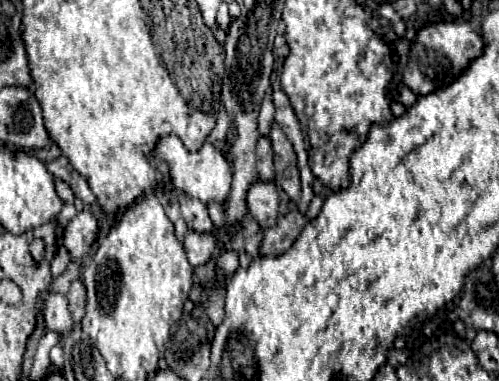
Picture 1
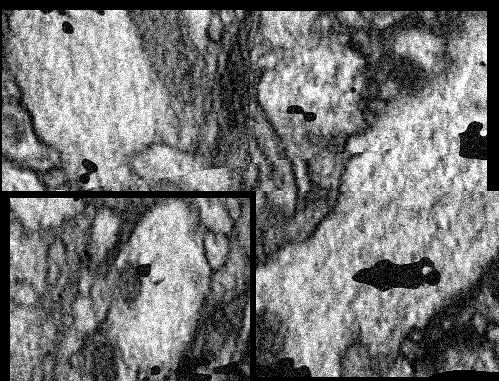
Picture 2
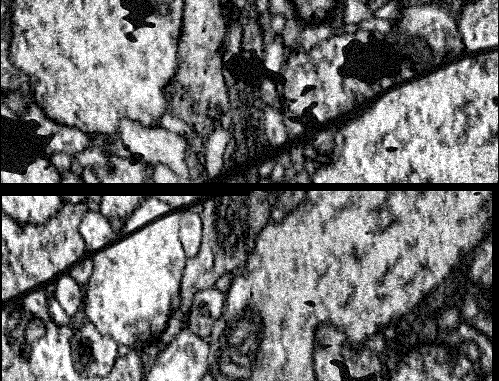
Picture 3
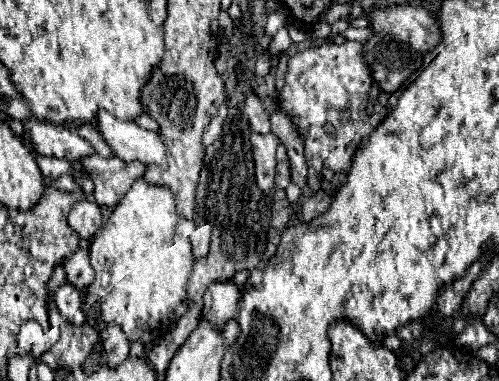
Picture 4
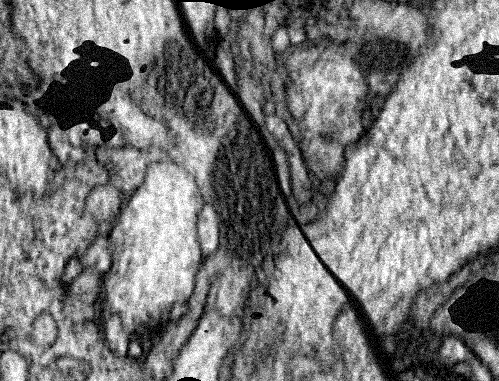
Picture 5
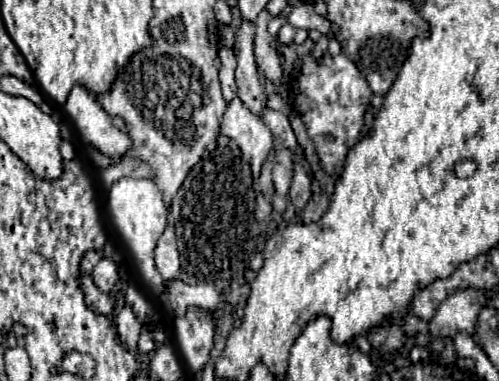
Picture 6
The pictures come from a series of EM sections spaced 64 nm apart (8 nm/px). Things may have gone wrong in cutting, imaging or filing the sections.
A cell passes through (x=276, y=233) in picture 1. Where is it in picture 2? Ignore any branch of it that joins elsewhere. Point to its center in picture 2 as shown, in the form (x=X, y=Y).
(x=299, y=228)

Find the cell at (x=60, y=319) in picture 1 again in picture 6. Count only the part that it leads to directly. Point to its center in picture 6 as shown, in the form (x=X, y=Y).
(x=104, y=273)

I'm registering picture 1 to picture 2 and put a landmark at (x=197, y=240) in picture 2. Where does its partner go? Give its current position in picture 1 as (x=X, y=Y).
(x=177, y=235)

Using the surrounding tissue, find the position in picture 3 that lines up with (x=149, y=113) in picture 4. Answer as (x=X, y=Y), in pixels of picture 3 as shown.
(x=161, y=110)

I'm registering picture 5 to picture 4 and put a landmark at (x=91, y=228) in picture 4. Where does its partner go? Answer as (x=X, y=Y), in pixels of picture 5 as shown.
(x=107, y=217)

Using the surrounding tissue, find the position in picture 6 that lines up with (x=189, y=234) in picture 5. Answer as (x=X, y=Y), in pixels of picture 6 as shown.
(x=147, y=259)

